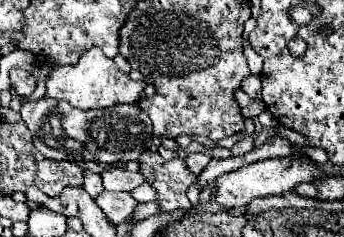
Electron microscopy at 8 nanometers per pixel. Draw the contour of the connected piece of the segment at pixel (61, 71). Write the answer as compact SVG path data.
M94 47L86 51L76 65L56 65L46 79L46 95L52 99L64 99L78 109L102 109L118 103L136 103L146 89L144 81L132 81L122 73L102 49Z

